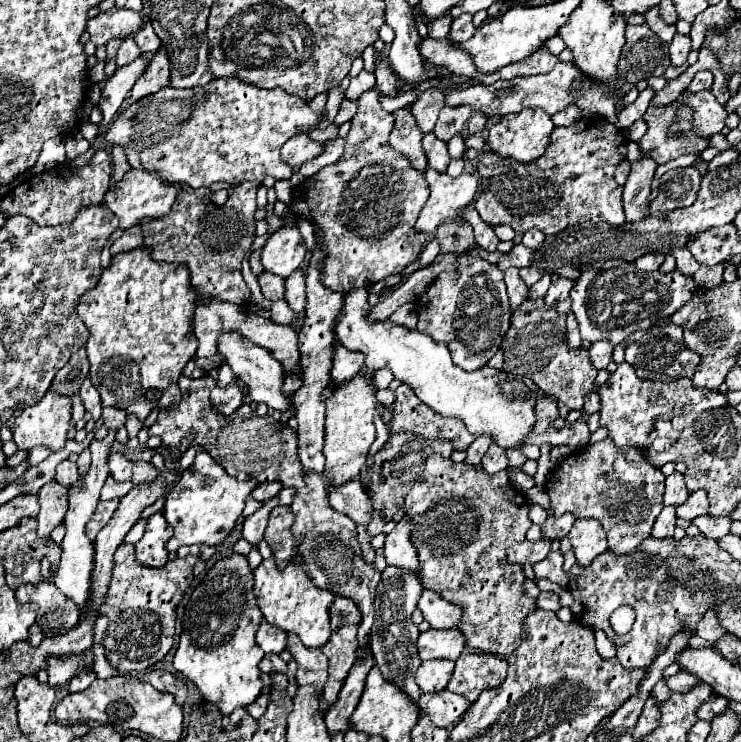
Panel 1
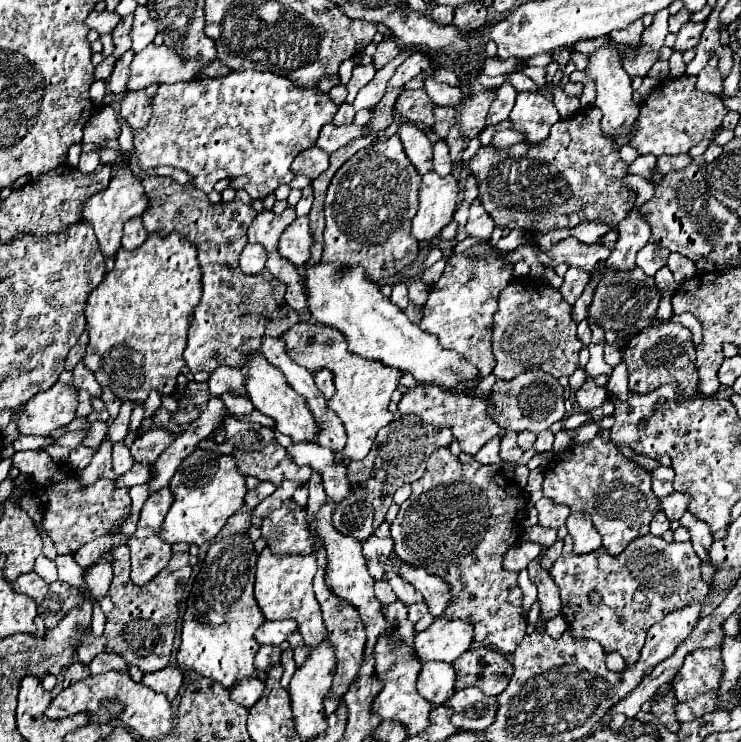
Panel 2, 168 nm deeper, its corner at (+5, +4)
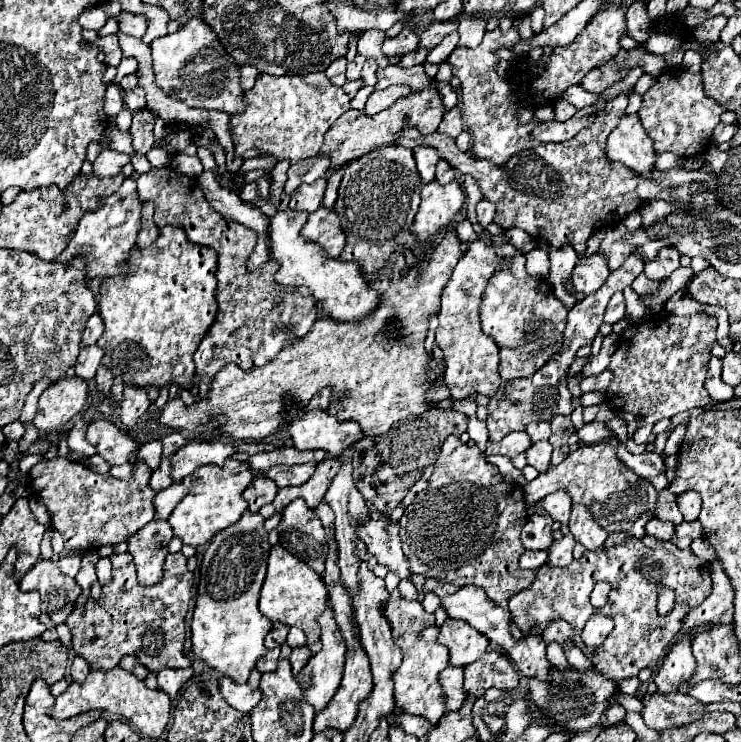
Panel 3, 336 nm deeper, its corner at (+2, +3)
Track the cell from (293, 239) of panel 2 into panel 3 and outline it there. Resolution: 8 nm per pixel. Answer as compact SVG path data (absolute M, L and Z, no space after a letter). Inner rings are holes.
M320 206L316 212L310 214L302 232L306 234L308 240L318 242L328 252L328 256L340 258L346 244L346 236L342 232L336 208Z

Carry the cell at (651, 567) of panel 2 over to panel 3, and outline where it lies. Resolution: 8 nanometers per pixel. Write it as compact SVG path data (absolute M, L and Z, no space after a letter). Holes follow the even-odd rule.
M616 532L610 534L598 550L586 552L580 560L574 560L566 568L538 568L532 586L512 596L508 610L512 612L512 620L524 638L542 636L548 622L552 620L560 618L570 622L574 626L576 646L594 662L600 674L612 682L620 682L624 678L638 676L642 668L658 666L666 656L668 646L672 646L672 640L678 636L686 614L702 604L710 592L710 564L700 560L690 548L680 550L672 542L656 542L652 536L638 540L624 532ZM600 580L608 580L612 584L612 592L606 606L602 610L596 610L590 604L590 592ZM658 586L670 586L676 592L676 606L668 616L660 616L656 612ZM596 612L610 616L616 626L602 642L602 646L590 648L580 640L580 634L586 620Z

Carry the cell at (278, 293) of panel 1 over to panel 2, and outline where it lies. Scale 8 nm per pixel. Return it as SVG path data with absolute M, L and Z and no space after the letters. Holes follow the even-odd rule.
M247 243L243 253L241 253L241 271L245 275L259 275L263 269L265 269L265 261L267 261L267 251L263 245L253 245L253 243Z

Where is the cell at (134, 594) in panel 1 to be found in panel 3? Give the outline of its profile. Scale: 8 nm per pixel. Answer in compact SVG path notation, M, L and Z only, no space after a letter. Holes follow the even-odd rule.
M182 552L168 554L164 562L162 580L154 586L144 586L138 582L132 554L114 554L112 558L112 582L102 588L98 600L88 598L84 606L76 606L66 618L66 626L72 632L72 648L78 656L86 658L92 670L112 670L118 662L132 654L150 672L160 672L162 668L190 668L192 658L184 654L184 616L188 612L188 602L192 598L192 572L186 568L186 558Z

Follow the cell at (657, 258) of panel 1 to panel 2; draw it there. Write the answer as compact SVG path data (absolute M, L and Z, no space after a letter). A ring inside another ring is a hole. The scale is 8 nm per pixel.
M647 243L639 253L637 253L637 265L649 273L649 275L655 275L661 267L667 265L667 255L669 251L659 247L657 243Z

